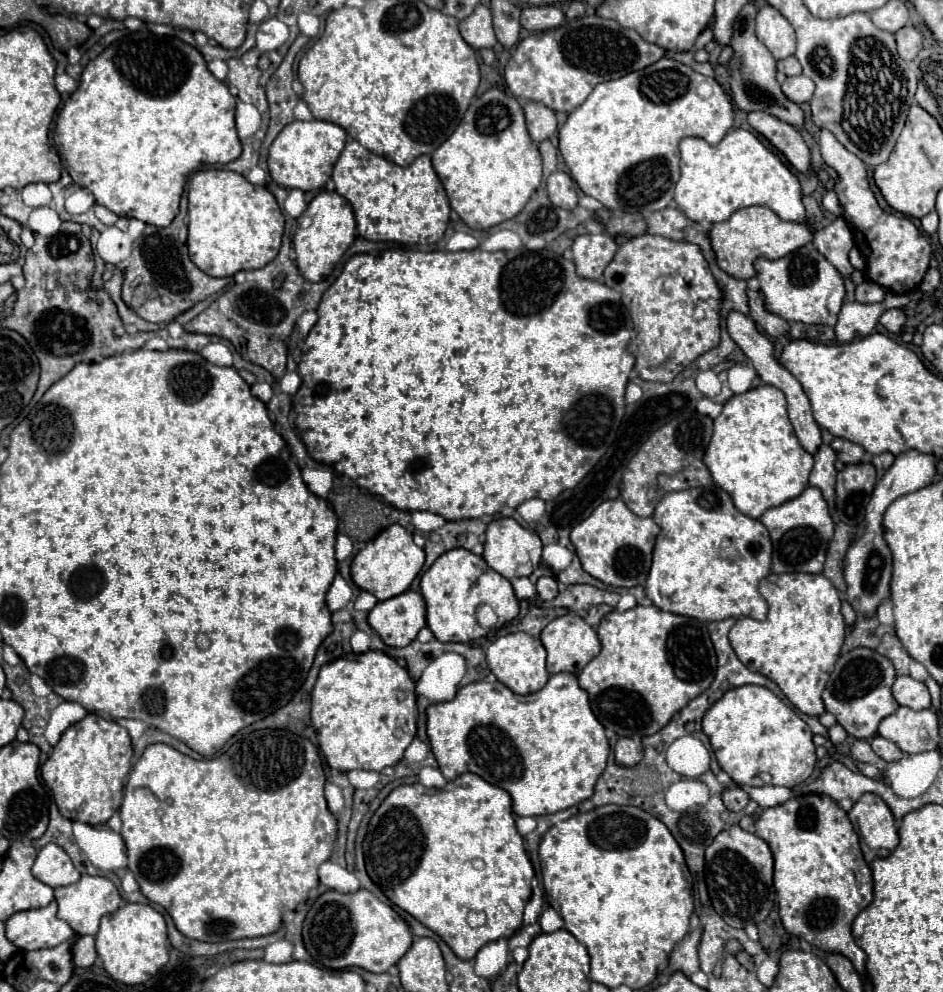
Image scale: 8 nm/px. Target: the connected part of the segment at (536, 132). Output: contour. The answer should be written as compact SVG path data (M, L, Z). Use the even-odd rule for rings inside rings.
M529 101L523 109L525 109L529 135L535 143L549 139L557 131L557 117L555 117L553 109L549 109L541 103L533 103L533 101Z

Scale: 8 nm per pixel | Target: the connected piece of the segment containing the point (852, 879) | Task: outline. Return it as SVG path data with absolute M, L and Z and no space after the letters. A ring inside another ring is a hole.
M801 795L791 797L783 805L765 809L755 821L755 833L771 847L775 857L775 891L779 899L779 915L783 927L797 937L803 937L811 945L849 957L855 969L865 975L865 951L857 947L851 935L851 923L873 901L873 875L863 859L859 835L853 829L849 817L841 807L829 799L829 795Z

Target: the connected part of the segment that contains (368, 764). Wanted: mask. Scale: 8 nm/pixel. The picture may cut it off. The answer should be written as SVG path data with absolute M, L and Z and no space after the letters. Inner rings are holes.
M367 651L361 653L361 657L339 657L331 663L325 663L311 691L311 721L327 765L343 773L353 769L383 771L389 765L397 765L403 759L403 751L417 733L417 693L413 683L415 681L409 671L383 651Z

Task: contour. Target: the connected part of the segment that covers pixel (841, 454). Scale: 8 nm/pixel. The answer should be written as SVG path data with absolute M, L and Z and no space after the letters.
M835 437L831 441L831 447L837 451L837 459L843 461L845 465L849 463L859 463L863 457L865 457L865 449L853 441L847 441L847 439L839 439Z

